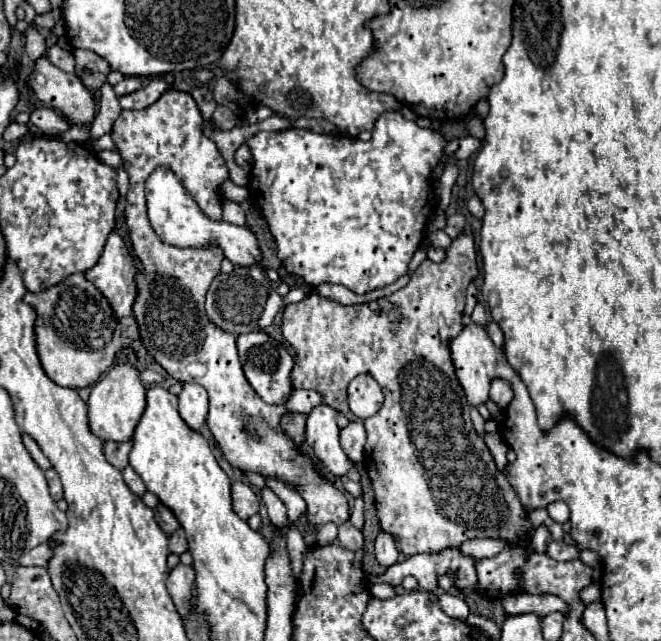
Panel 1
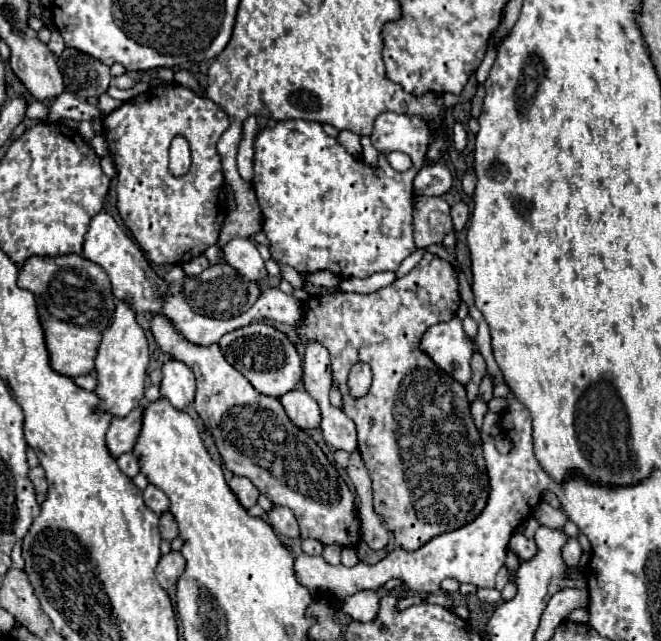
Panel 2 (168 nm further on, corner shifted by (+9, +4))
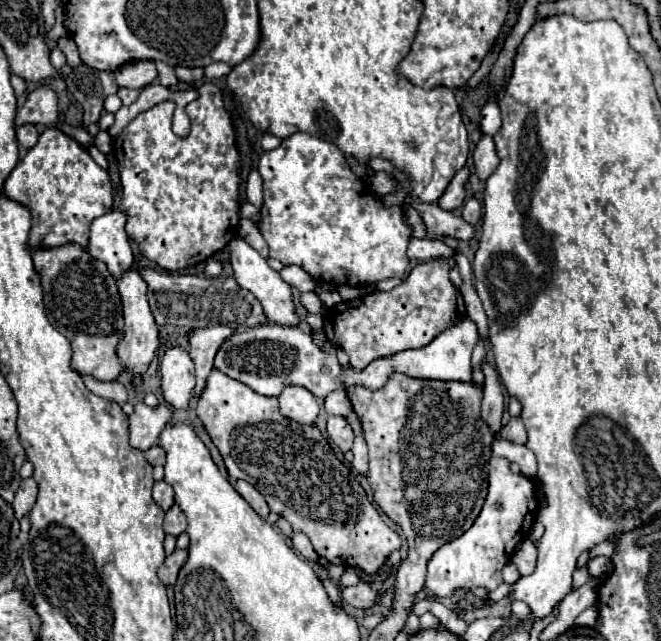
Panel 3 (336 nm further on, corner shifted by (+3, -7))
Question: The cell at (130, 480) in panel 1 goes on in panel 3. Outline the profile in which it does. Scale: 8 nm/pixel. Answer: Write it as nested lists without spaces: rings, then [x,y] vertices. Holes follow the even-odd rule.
[[[151,447],[149,451],[145,451],[145,459],[151,467],[155,465],[163,465],[165,463],[165,451],[161,447]]]

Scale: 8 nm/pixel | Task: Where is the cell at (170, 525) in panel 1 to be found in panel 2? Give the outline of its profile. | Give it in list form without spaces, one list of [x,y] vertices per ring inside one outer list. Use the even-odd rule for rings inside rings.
[[[147,484],[145,492],[143,492],[143,498],[145,498],[145,504],[147,504],[157,516],[161,516],[163,512],[169,510],[169,498],[167,498],[155,484]]]

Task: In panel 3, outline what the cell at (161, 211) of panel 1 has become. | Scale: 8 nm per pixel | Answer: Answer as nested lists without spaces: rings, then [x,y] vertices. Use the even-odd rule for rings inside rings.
[[[235,237],[231,243],[229,243],[229,249],[231,249],[231,267],[233,267],[233,273],[235,273],[235,279],[237,283],[251,291],[263,305],[263,311],[265,315],[273,321],[273,323],[279,323],[279,325],[287,325],[287,323],[297,323],[297,315],[295,315],[295,307],[293,307],[293,297],[291,297],[291,287],[279,277],[277,271],[273,271],[267,261],[251,247],[247,245],[243,239]]]

